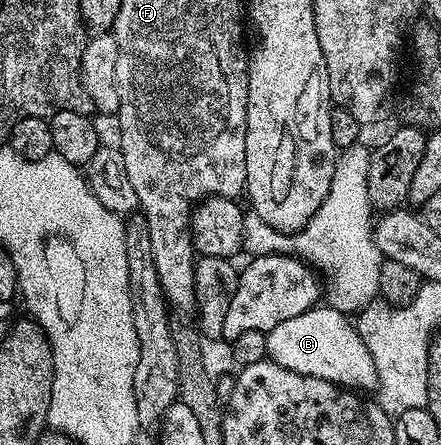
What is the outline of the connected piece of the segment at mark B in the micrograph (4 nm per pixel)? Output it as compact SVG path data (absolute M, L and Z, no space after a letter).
M314 306L295 318L287 318L287 322L279 322L267 334L268 359L275 361L287 370L295 370L295 374L323 378L332 384L339 384L350 390L365 390L361 388L377 388L377 371L375 362L363 342L359 338L354 321L346 313L328 306Z

